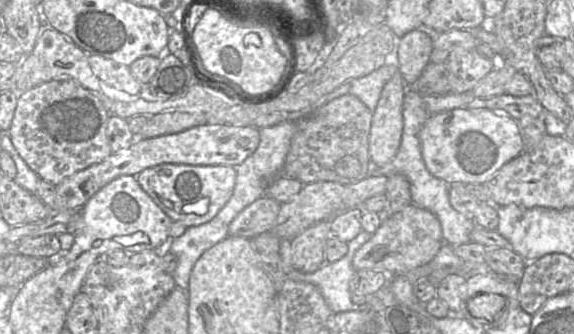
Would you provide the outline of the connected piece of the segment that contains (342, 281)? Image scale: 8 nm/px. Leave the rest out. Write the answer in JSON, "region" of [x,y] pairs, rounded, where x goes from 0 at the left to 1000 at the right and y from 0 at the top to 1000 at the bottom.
{"region":[[[631,689],[617,716],[606,725],[606,754],[603,757],[599,769],[596,769],[592,778],[585,784],[573,787],[571,793],[554,805],[549,814],[542,814],[542,817],[528,817],[509,799],[507,793],[507,719],[509,716],[490,716],[486,751],[488,751],[488,763],[491,772],[491,784],[495,790],[495,808],[502,820],[502,826],[514,841],[535,844],[535,847],[542,847],[549,853],[557,868],[566,904],[570,907],[571,919],[577,925],[580,937],[603,934],[603,931],[643,931],[646,898],[643,910],[638,907],[631,913],[622,913],[611,901],[611,874],[608,868],[608,847],[613,829],[620,817],[620,808],[615,799],[617,760],[634,728],[638,728],[639,722],[646,716],[648,704],[650,701]]]}

